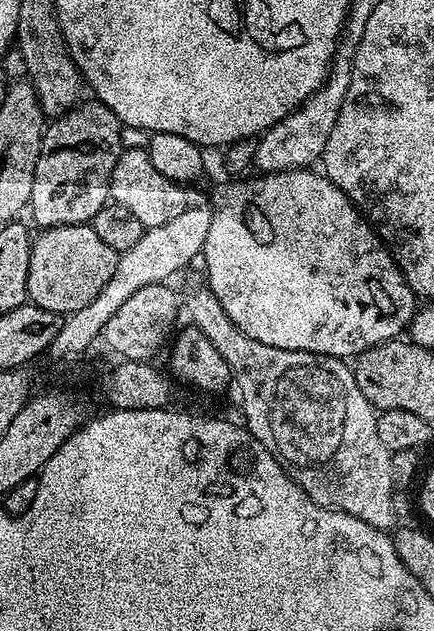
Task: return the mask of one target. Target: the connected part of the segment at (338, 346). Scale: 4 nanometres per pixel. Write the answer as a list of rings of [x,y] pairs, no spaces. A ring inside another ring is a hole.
[[[313,169],[271,171],[254,174],[254,179],[241,177],[236,181],[229,181],[233,183],[227,184],[222,189],[217,204],[212,204],[211,207],[213,215],[203,250],[205,256],[203,271],[209,274],[207,286],[213,290],[215,297],[219,297],[219,305],[227,309],[227,317],[231,317],[231,321],[235,321],[235,325],[239,325],[239,329],[243,329],[247,337],[255,337],[255,341],[263,341],[263,345],[275,345],[275,349],[310,351],[348,360],[381,342],[398,338],[413,320],[415,296],[413,290],[407,285],[403,273],[397,268],[393,256],[389,254],[389,248],[381,242],[381,238],[377,236],[369,220],[353,206],[353,202],[330,179],[326,179],[324,174],[318,172],[316,175],[315,172],[316,170]]]

